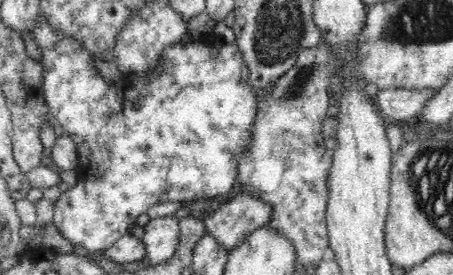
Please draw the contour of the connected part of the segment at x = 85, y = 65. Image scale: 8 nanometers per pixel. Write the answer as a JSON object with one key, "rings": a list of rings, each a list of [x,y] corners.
{"rings":[[[38,16],[32,27],[34,41],[41,49],[41,63],[43,66],[43,97],[47,102],[47,108],[51,112],[51,117],[55,118],[62,125],[64,134],[69,136],[77,146],[79,158],[79,179],[72,189],[61,192],[55,204],[53,223],[57,229],[69,242],[77,245],[84,251],[99,251],[109,249],[119,238],[129,234],[129,225],[135,223],[136,218],[155,203],[165,203],[165,201],[191,202],[197,199],[214,198],[225,196],[234,191],[235,179],[237,179],[237,165],[241,161],[241,153],[247,153],[247,142],[252,137],[255,117],[259,113],[257,98],[253,95],[254,87],[249,83],[251,72],[247,68],[247,62],[243,60],[243,54],[237,48],[237,42],[231,45],[225,45],[214,33],[209,33],[201,39],[186,43],[180,41],[165,48],[157,61],[163,60],[163,69],[145,82],[145,72],[140,74],[131,74],[122,77],[118,82],[108,83],[99,73],[96,63],[93,60],[93,54],[87,52],[83,46],[79,46],[79,41],[71,36],[61,36],[53,24],[45,16]]]}

